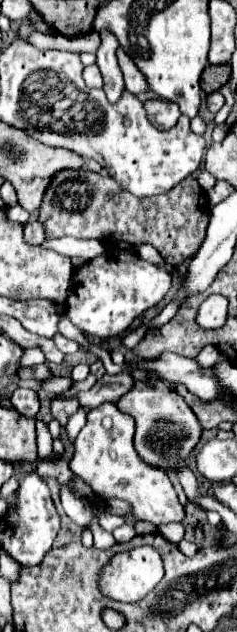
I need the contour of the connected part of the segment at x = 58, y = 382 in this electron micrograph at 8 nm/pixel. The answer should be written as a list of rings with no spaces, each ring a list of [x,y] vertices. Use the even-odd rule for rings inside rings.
[[[52,377],[52,379],[48,379],[46,385],[42,385],[42,387],[44,387],[46,391],[50,391],[52,397],[54,397],[54,395],[70,389],[70,385],[72,385],[72,379],[70,379],[70,377]]]

